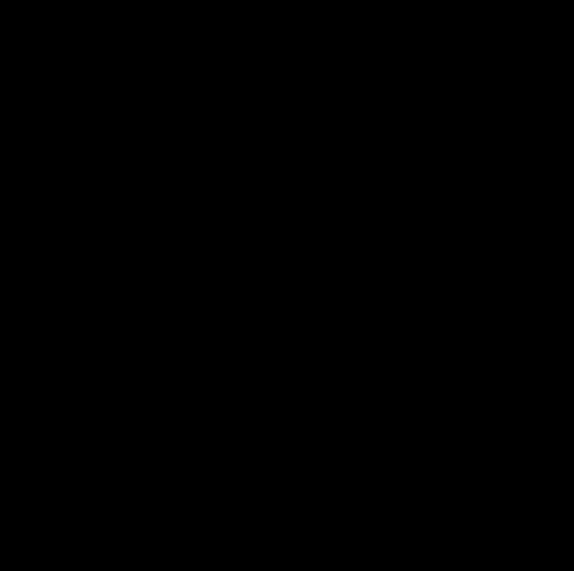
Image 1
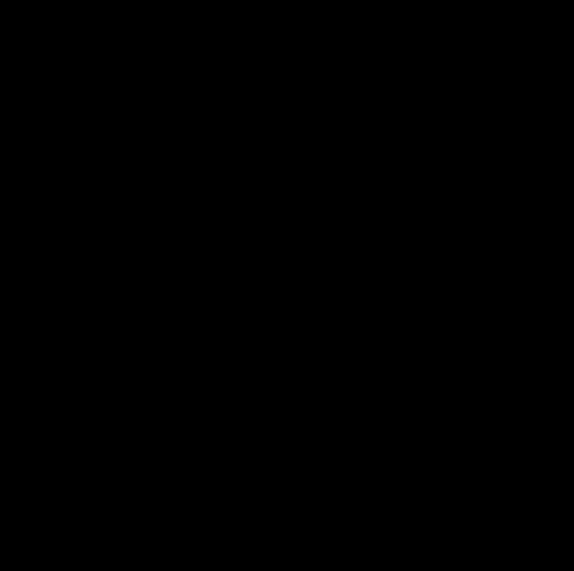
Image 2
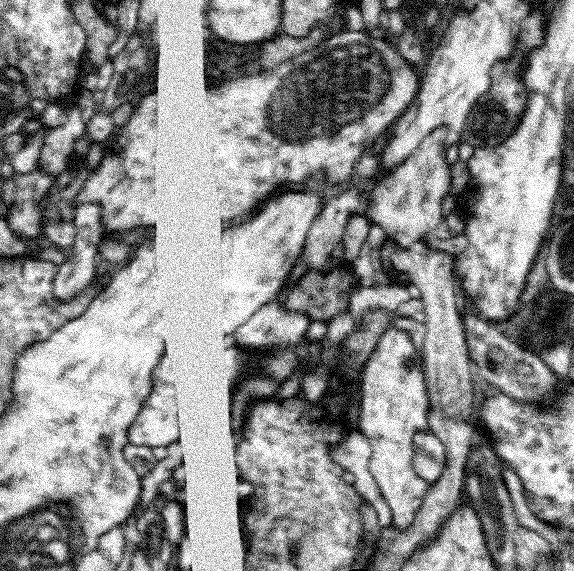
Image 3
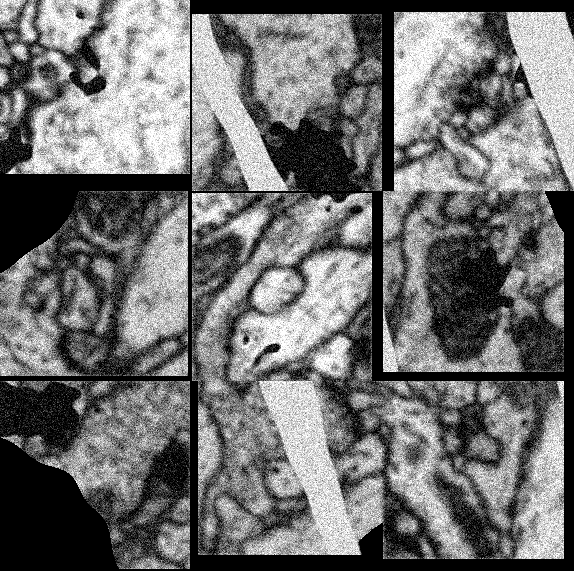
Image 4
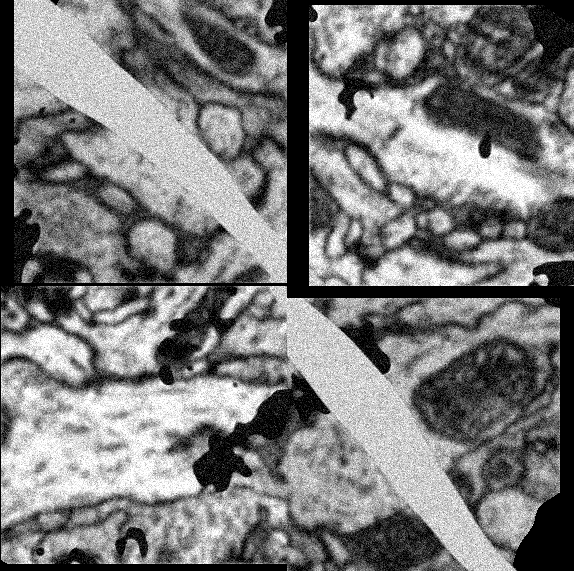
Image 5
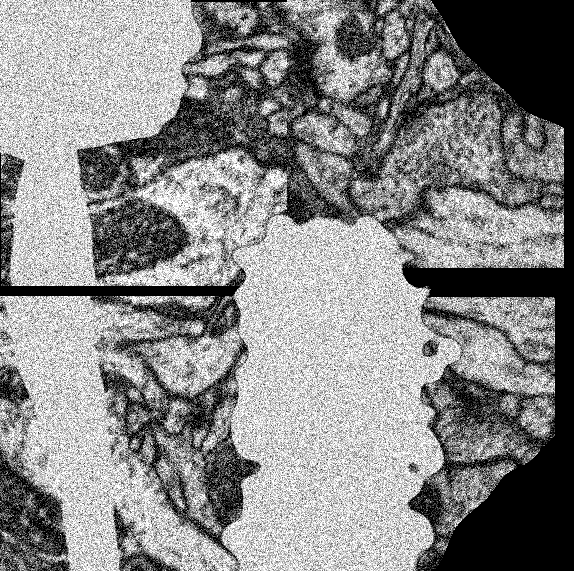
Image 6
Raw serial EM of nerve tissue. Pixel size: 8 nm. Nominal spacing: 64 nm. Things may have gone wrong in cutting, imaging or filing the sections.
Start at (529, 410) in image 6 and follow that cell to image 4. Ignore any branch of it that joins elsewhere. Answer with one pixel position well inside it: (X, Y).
(174, 543)

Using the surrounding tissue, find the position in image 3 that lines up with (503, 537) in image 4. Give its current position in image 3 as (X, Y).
(240, 334)

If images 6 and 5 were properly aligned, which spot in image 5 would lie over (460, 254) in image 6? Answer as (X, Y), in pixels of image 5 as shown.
(109, 425)

